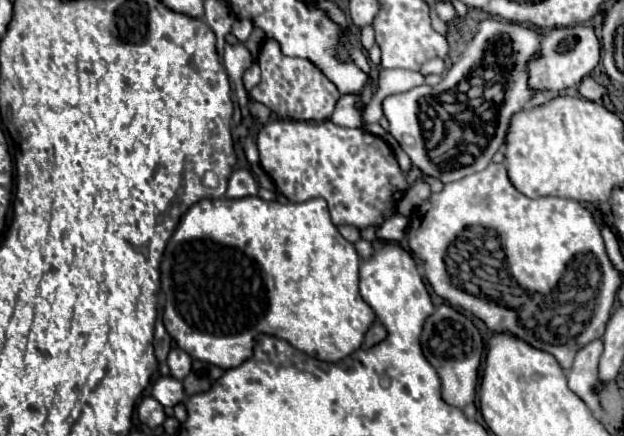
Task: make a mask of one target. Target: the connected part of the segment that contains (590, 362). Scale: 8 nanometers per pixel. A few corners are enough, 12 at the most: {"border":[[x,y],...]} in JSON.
{"border":[[602,340],[578,350],[568,372],[570,390],[592,412]]}

